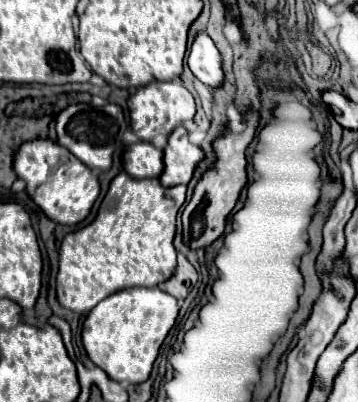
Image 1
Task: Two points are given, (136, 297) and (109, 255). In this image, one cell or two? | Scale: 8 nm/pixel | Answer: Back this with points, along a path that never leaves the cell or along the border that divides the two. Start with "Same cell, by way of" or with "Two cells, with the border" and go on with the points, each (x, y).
Two cells, with the border (87, 314), (104, 298), (110, 296), (110, 294), (121, 292), (128, 288), (157, 287)

